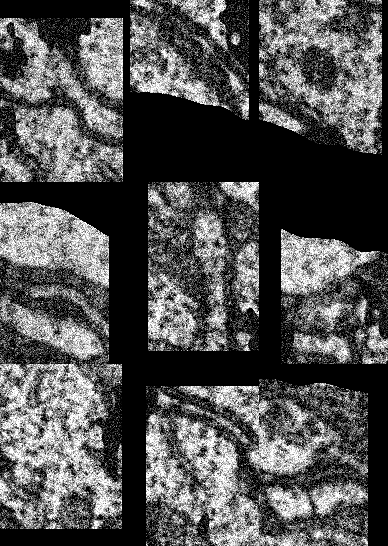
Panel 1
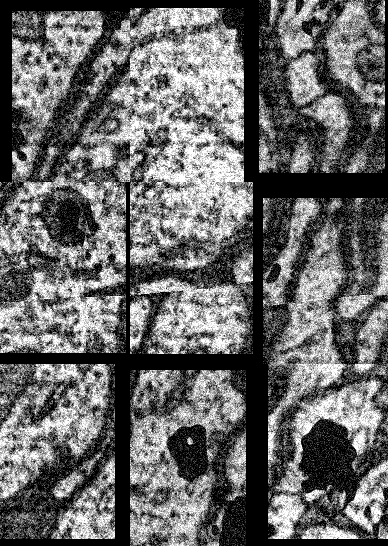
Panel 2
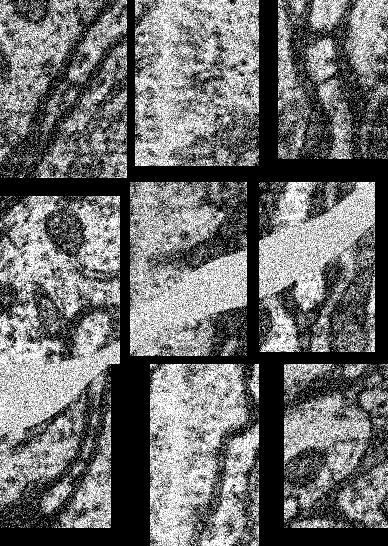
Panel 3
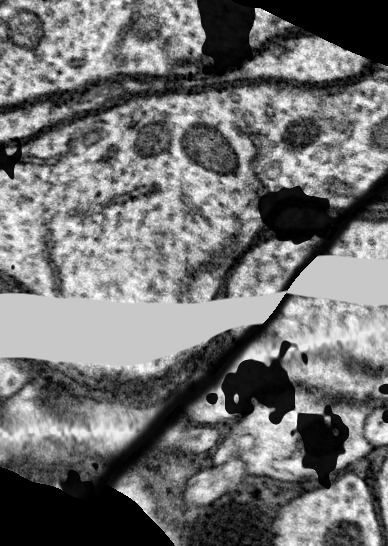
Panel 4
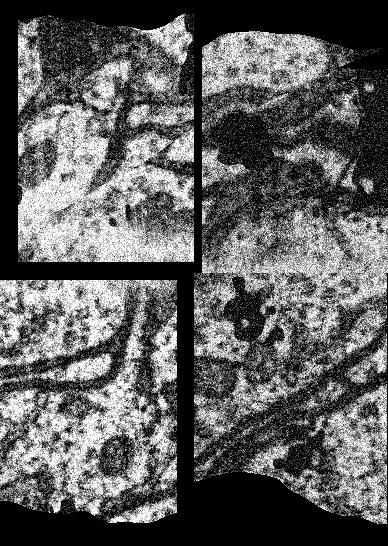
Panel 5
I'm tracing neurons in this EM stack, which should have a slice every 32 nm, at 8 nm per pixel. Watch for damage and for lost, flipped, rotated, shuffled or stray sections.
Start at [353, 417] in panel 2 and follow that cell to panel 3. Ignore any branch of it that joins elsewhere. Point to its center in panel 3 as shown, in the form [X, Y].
[315, 444]

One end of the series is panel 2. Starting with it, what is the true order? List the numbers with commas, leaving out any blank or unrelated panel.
2, 4, 5, 1, 3

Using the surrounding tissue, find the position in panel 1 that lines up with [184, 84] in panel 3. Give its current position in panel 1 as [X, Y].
[43, 414]

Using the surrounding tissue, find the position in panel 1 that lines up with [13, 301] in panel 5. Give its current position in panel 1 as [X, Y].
[59, 146]

